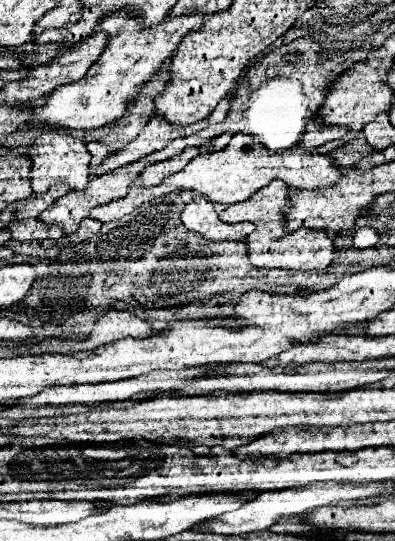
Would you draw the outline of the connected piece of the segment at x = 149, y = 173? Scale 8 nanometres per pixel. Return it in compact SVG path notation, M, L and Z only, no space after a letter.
M175 156L175 158L163 160L163 162L145 166L145 170L141 172L139 178L141 178L143 186L155 186L155 184L159 184L161 180L165 180L167 176L171 176L173 172L179 172L181 168L185 168L185 164L187 164L187 160L183 160L181 156Z

